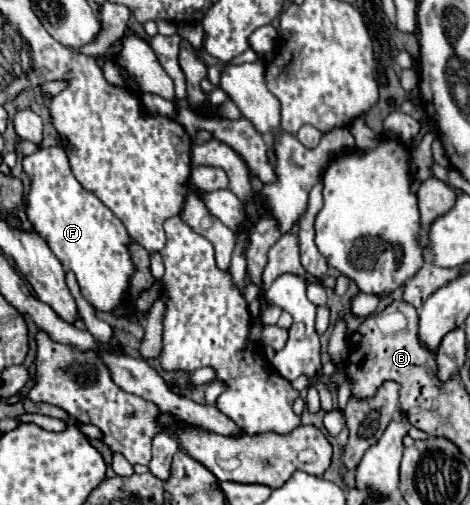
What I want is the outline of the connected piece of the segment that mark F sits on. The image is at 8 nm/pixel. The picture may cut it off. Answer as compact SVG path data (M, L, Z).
M45 148L25 156L23 170L31 178L25 212L33 230L47 240L63 268L77 276L81 294L93 308L125 316L129 312L127 288L133 262L127 248L129 234L123 222L93 192L81 188L69 168L69 158L63 148Z

